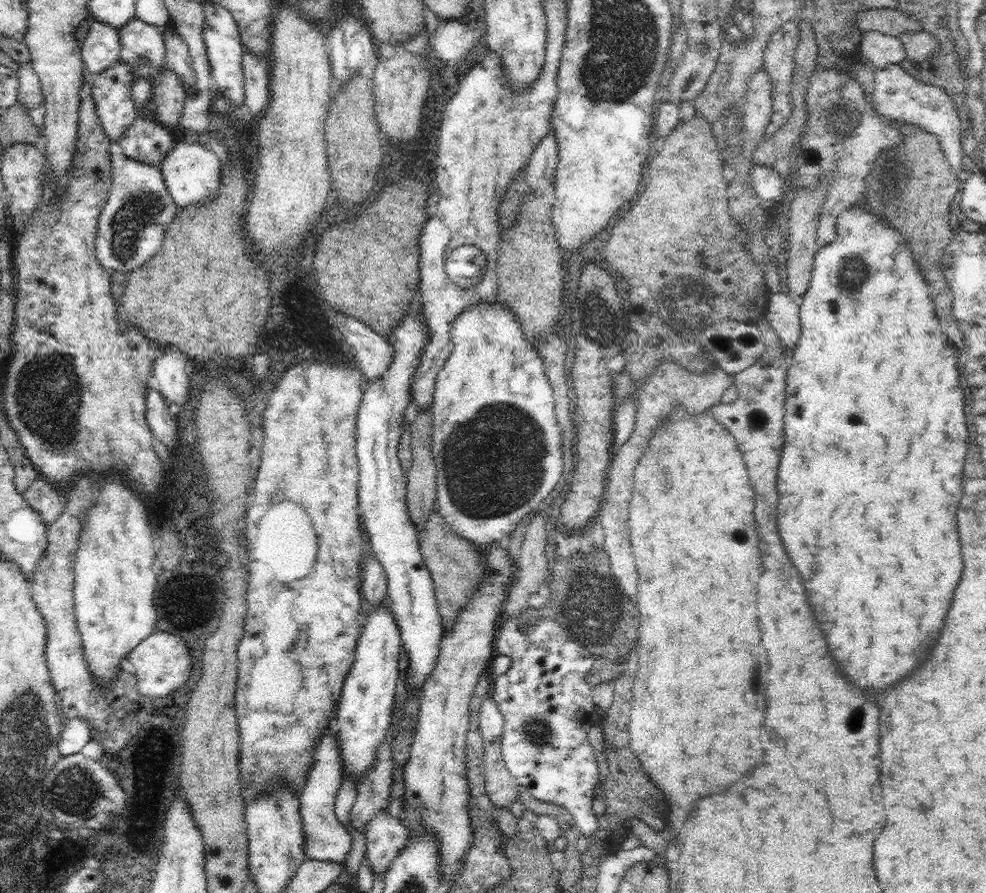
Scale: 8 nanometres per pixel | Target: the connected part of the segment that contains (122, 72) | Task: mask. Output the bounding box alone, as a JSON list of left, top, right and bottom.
[92,58,138,143]

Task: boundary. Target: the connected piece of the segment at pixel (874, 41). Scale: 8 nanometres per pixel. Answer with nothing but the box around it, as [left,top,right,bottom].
[859,31,906,70]

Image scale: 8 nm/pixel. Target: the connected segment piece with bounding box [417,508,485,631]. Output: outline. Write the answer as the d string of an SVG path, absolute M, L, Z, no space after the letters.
M436 508L430 513L428 521L417 527L417 534L423 562L433 581L444 631L451 630L458 613L466 607L466 603L475 595L475 590L483 584L485 566L480 562L478 547L454 532Z

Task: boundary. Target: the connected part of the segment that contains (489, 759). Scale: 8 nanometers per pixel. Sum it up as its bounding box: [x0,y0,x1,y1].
[485,740,520,809]

